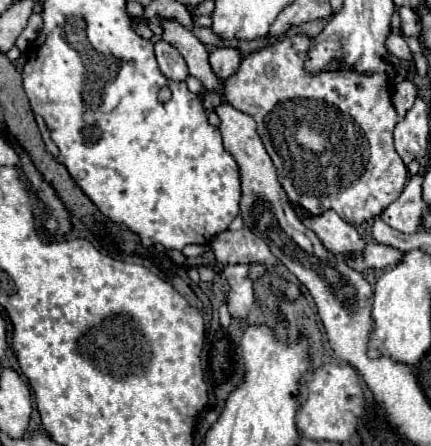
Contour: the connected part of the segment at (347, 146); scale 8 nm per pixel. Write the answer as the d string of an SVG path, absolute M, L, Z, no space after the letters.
M285 35L245 55L241 69L223 81L225 101L255 119L257 133L267 151L271 137L275 153L283 159L283 169L277 169L277 177L291 203L301 205L313 215L333 209L341 219L359 225L381 215L401 195L409 179L407 167L393 149L393 129L401 117L391 103L391 79L387 73L367 75L351 65L335 71L309 73L305 69L305 57L311 47L313 39L307 35Z

